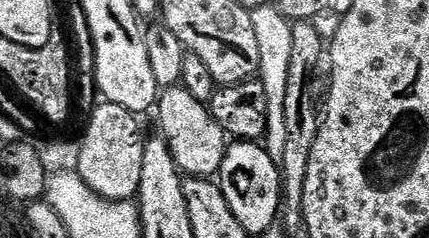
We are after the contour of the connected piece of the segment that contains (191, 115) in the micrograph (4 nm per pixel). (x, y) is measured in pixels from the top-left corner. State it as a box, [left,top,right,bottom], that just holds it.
[154,87,230,178]

